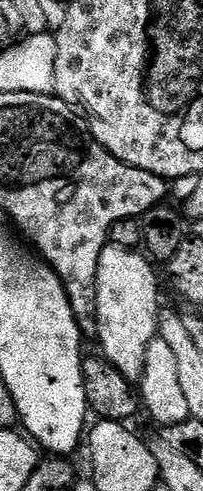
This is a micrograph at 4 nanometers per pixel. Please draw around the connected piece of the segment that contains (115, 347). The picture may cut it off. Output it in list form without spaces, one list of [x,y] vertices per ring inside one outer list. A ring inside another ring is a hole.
[[[106,246],[102,249],[102,257],[98,261],[98,273],[96,274],[96,333],[95,338],[100,339],[99,350],[103,358],[107,359],[122,377],[138,381],[144,372],[146,365],[146,349],[152,339],[157,338],[160,326],[160,283],[156,280],[157,268],[150,262],[147,254],[130,248]]]

